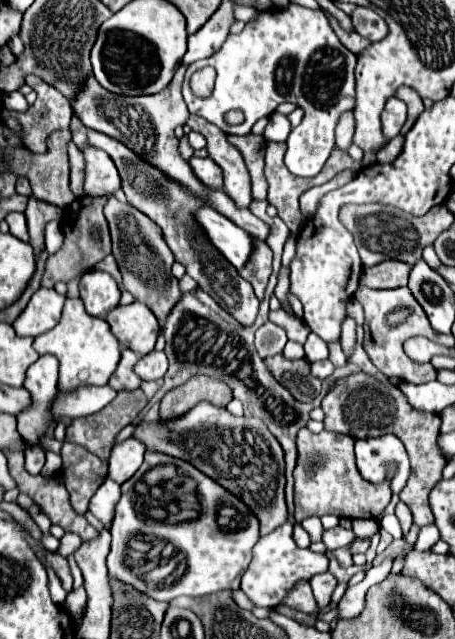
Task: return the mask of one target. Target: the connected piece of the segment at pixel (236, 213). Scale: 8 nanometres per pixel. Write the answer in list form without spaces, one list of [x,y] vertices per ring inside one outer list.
[[[181,64],[173,76],[173,80],[169,82],[169,86],[153,96],[117,96],[107,92],[101,84],[95,82],[95,78],[91,76],[85,84],[85,88],[77,94],[75,100],[75,112],[81,118],[81,122],[97,132],[103,132],[115,140],[119,140],[121,144],[125,144],[127,148],[131,148],[139,158],[143,158],[147,164],[167,172],[167,176],[175,182],[179,182],[181,186],[189,188],[189,192],[193,192],[193,196],[205,200],[209,206],[213,206],[213,210],[221,212],[223,216],[227,216],[231,222],[235,222],[239,228],[243,228],[245,232],[249,232],[251,236],[257,236],[261,240],[267,238],[269,234],[269,226],[259,220],[257,216],[253,216],[247,208],[237,208],[235,202],[223,192],[223,190],[211,190],[207,188],[191,170],[189,162],[185,158],[181,158],[179,154],[179,138],[175,138],[173,130],[179,124],[185,124],[189,118],[189,110],[185,106],[185,100],[181,96],[181,84],[183,84],[183,74],[185,74],[187,66]]]

